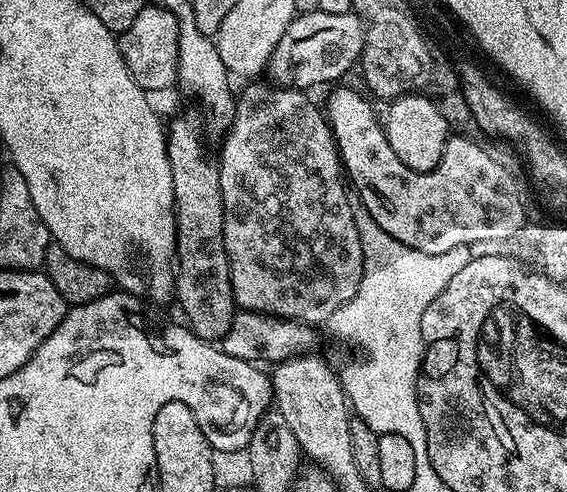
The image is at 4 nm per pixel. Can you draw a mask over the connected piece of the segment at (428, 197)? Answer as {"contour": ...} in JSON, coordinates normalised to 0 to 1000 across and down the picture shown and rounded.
{"contour":[[[607,175],[584,181],[575,242],[600,315],[603,350],[619,380],[621,374],[628,380],[624,398],[635,404],[633,421],[644,423],[688,484],[709,492],[709,500],[744,508],[744,516],[790,520],[802,514],[797,512],[802,504],[818,504],[824,496],[875,496],[880,488],[896,488],[922,459],[924,407],[917,400],[917,374],[908,354],[885,327],[873,325],[850,295],[838,293],[832,276],[792,274],[776,327],[755,350],[732,350],[688,305],[672,238],[663,238],[656,222],[658,205],[640,185],[600,177]]]}

